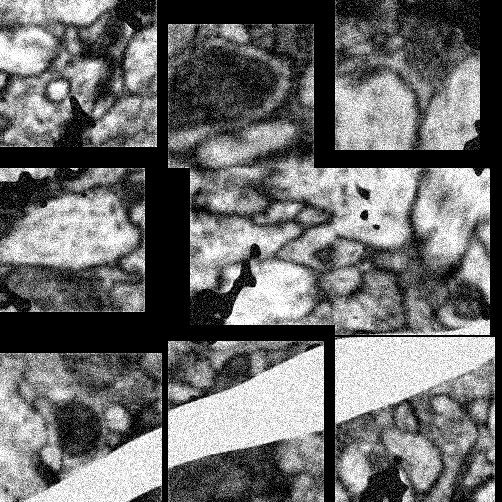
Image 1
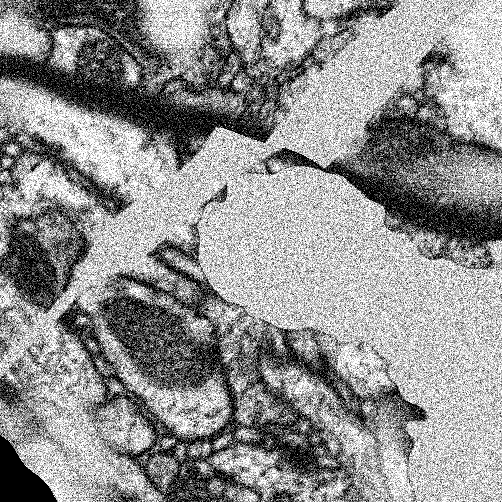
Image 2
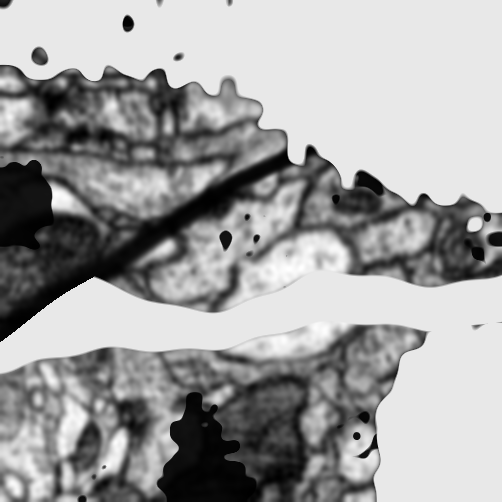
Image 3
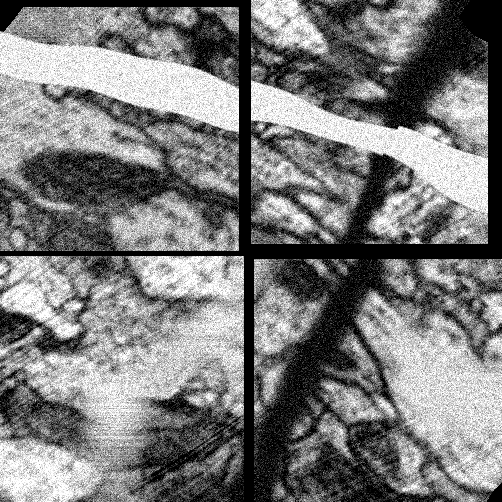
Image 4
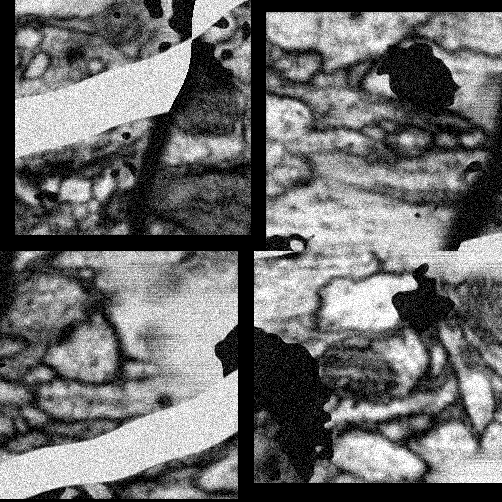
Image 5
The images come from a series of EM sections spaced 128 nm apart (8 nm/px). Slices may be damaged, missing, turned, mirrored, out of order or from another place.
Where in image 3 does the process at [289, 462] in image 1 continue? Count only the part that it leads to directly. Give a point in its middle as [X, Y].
[316, 420]

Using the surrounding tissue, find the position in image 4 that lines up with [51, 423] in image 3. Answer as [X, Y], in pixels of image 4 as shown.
[1, 290]

